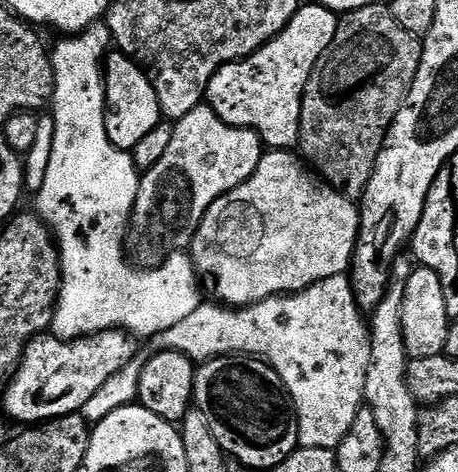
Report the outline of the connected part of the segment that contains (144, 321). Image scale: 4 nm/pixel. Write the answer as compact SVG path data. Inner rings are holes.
M95 22L84 31L59 40L62 41L52 48L54 141L50 144L50 161L38 188L36 208L37 215L42 217L54 237L54 243L58 245L58 260L62 263L52 332L60 340L80 340L83 336L93 336L95 332L111 330L125 330L135 338L153 338L176 326L176 322L188 318L192 310L204 303L199 275L192 260L182 254L168 256L157 267L150 266L145 270L126 265L128 253L124 245L138 193L140 168L134 165L130 152L120 152L112 146L106 133L104 57L112 48L110 29L105 23Z

